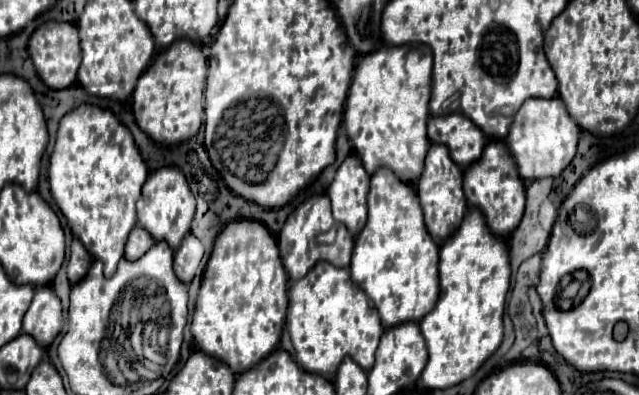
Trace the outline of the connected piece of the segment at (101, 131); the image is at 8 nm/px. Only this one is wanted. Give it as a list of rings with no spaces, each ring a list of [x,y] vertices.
[[[81,104],[75,110],[67,112],[59,120],[57,128],[57,140],[55,148],[49,156],[49,186],[51,194],[59,206],[59,210],[65,214],[73,234],[85,244],[85,248],[93,254],[93,258],[101,260],[105,264],[105,276],[113,276],[117,270],[117,262],[123,258],[123,246],[127,242],[127,236],[131,228],[137,224],[137,212],[135,202],[141,194],[141,188],[147,180],[147,166],[141,158],[139,148],[133,142],[133,136],[125,124],[121,124],[111,110],[103,110],[93,104]]]

